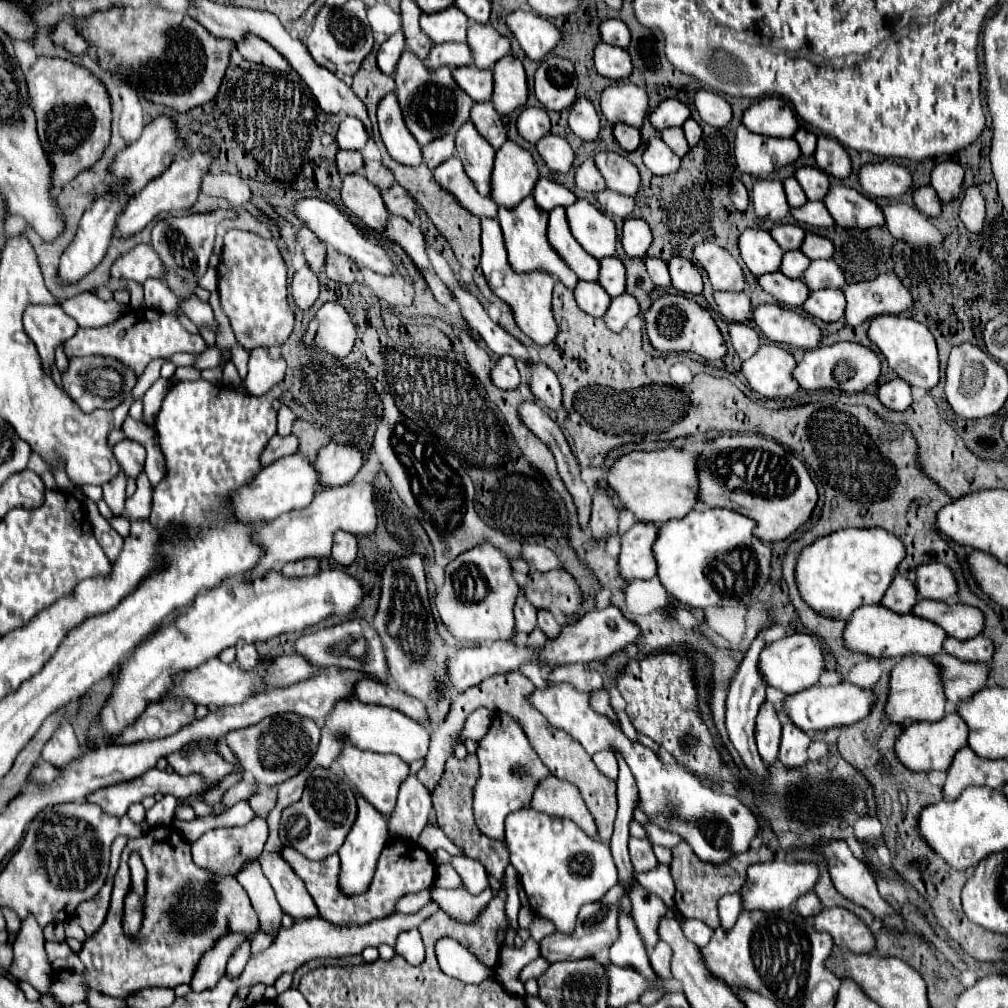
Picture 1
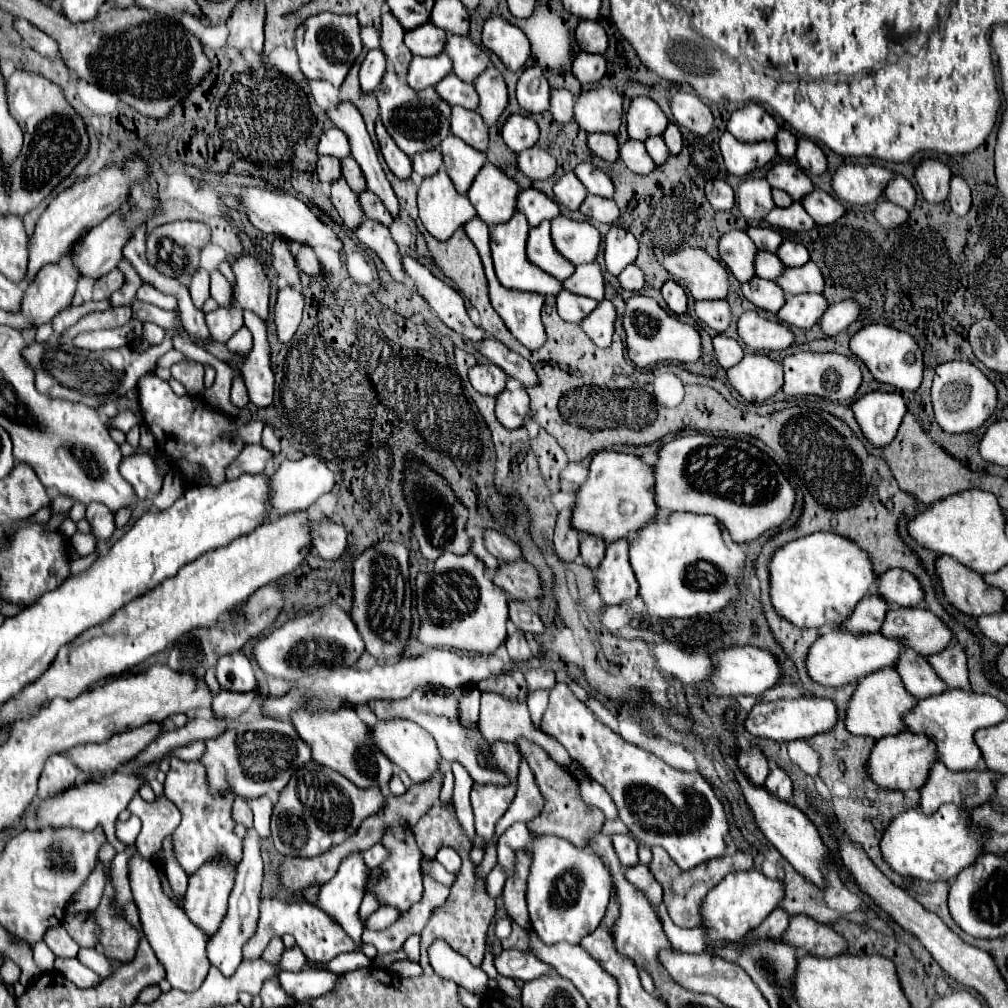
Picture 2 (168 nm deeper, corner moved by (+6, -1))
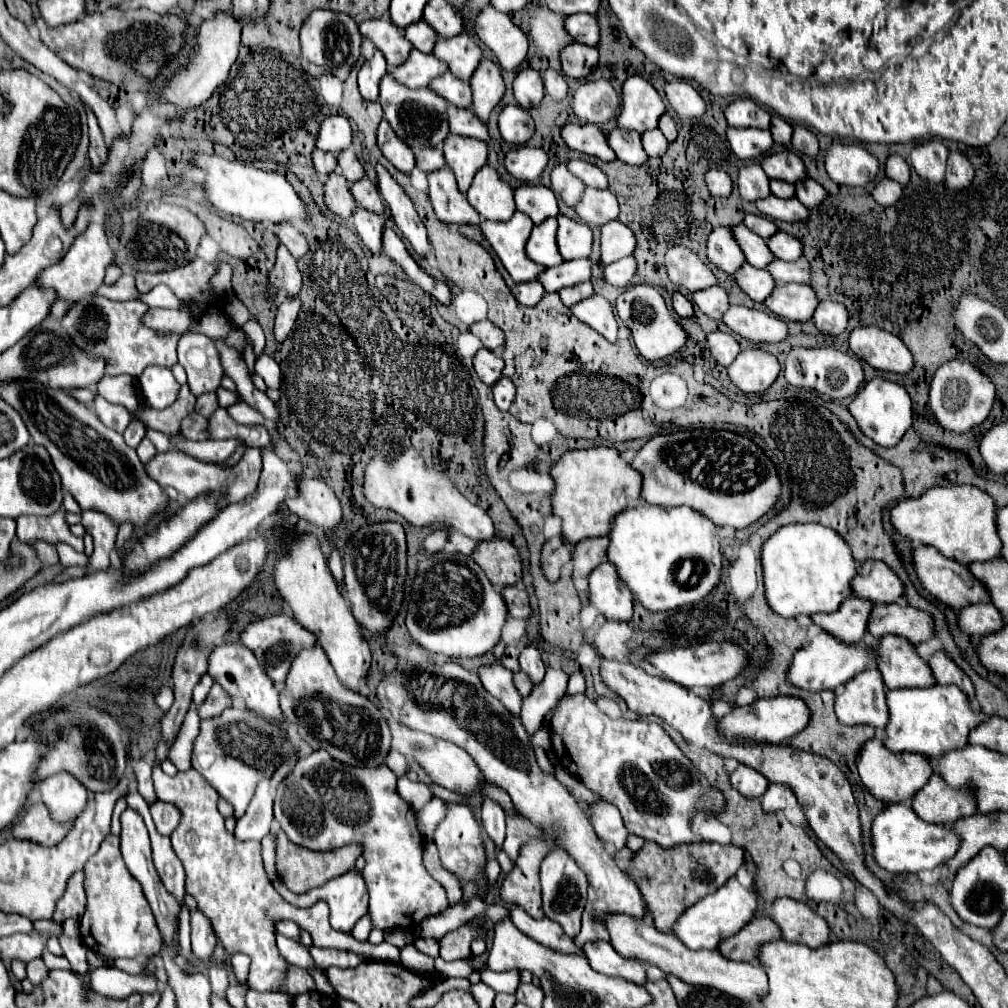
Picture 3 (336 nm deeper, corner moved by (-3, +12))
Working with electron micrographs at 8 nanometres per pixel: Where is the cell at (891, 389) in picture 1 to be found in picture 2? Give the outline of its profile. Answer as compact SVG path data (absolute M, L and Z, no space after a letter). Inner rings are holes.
M870 392L850 408L862 434L874 448L886 448L896 438L906 414L906 404L896 392Z

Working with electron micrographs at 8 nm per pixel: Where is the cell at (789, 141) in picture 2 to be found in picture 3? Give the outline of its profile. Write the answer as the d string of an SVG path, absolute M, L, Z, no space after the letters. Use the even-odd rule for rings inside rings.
M775 115L775 117L771 119L771 129L769 129L769 131L771 131L775 143L779 143L779 145L789 145L789 143L791 143L793 127L791 127L783 117Z

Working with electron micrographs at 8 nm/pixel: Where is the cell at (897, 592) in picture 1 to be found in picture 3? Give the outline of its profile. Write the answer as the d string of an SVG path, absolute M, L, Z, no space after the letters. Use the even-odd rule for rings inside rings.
M849 597L835 613L817 613L813 623L819 623L825 631L839 637L845 643L857 643L867 635L867 613L871 613L871 601L859 601Z

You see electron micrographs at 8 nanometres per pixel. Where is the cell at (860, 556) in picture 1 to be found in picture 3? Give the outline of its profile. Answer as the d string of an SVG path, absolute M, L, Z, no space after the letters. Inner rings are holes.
M785 525L765 541L761 561L767 603L781 617L833 613L843 599L851 597L851 577L855 577L857 561L851 557L847 541L825 525Z

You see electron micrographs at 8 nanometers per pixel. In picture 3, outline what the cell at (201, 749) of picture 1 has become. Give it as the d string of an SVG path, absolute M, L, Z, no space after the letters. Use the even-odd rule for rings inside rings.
M163 771L155 773L155 793L161 801L173 801L183 817L177 829L171 833L173 851L181 859L187 881L185 891L191 893L199 909L211 919L213 929L225 947L227 953L245 953L251 957L249 967L249 987L255 991L279 991L279 979L287 969L287 961L279 955L275 945L275 925L279 921L291 919L301 929L309 929L313 937L313 945L317 947L333 947L333 949L351 949L367 959L377 961L395 961L399 963L399 949L391 943L373 945L369 941L355 941L351 933L339 933L329 925L329 907L323 899L307 909L293 907L287 903L271 885L263 859L261 859L261 843L257 841L239 841L233 833L225 829L225 819L217 811L219 793L195 771L179 771L177 775L169 777Z

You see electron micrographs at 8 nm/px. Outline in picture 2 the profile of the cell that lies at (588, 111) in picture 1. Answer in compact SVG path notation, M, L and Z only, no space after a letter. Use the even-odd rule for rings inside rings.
M552 90L550 112L560 124L570 122L574 118L574 96L568 90Z

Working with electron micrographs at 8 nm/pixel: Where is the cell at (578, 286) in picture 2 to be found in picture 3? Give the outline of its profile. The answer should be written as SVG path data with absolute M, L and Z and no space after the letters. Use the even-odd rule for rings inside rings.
M575 259L575 261L563 261L559 267L545 269L537 281L543 283L545 291L561 291L563 287L573 287L583 281L591 279L591 259Z

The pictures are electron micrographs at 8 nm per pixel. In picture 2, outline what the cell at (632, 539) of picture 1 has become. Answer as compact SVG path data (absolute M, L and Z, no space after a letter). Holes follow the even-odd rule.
M628 540L612 542L596 574L596 588L606 606L618 606L638 594L638 582L628 562Z

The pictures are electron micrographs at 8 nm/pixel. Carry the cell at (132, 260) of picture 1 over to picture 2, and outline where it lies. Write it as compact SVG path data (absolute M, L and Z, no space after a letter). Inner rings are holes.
M112 270L110 274L102 276L96 284L94 284L94 300L104 300L110 298L120 286L122 286L122 272L120 270Z

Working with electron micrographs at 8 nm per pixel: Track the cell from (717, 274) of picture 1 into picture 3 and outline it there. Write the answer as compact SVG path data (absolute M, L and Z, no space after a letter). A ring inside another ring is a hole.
M671 247L665 255L665 265L669 279L689 293L713 287L717 283L717 277L711 271L711 267L705 261L701 261L699 255L689 247Z

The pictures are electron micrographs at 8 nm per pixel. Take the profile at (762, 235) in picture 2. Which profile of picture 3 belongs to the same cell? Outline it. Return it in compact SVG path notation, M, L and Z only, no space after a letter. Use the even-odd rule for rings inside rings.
M747 215L743 223L745 223L753 233L757 233L757 235L761 235L761 237L765 237L765 239L769 239L769 237L773 237L773 235L777 233L777 225L775 225L771 219L763 217L763 215Z

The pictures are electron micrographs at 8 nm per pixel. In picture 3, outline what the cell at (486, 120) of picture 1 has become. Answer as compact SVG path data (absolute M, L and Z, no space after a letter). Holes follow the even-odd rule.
M449 105L447 115L449 115L451 133L475 137L475 139L481 139L481 141L489 141L487 123L479 121L479 117L475 117L475 113L471 113L471 109L455 109L455 105Z

